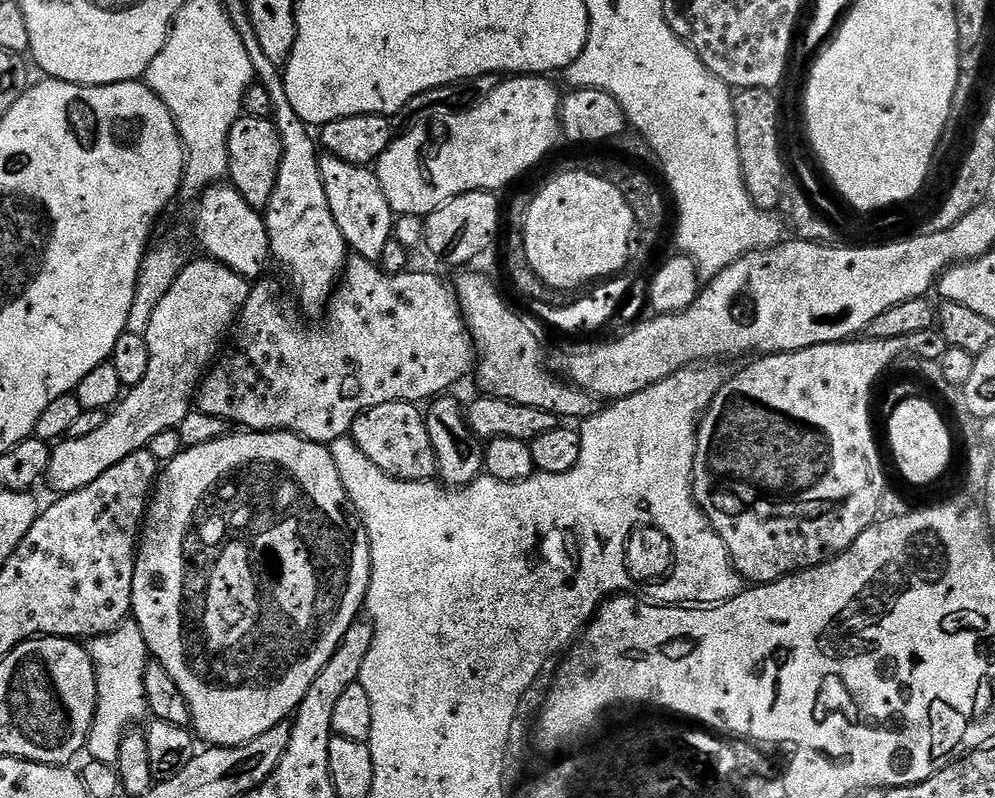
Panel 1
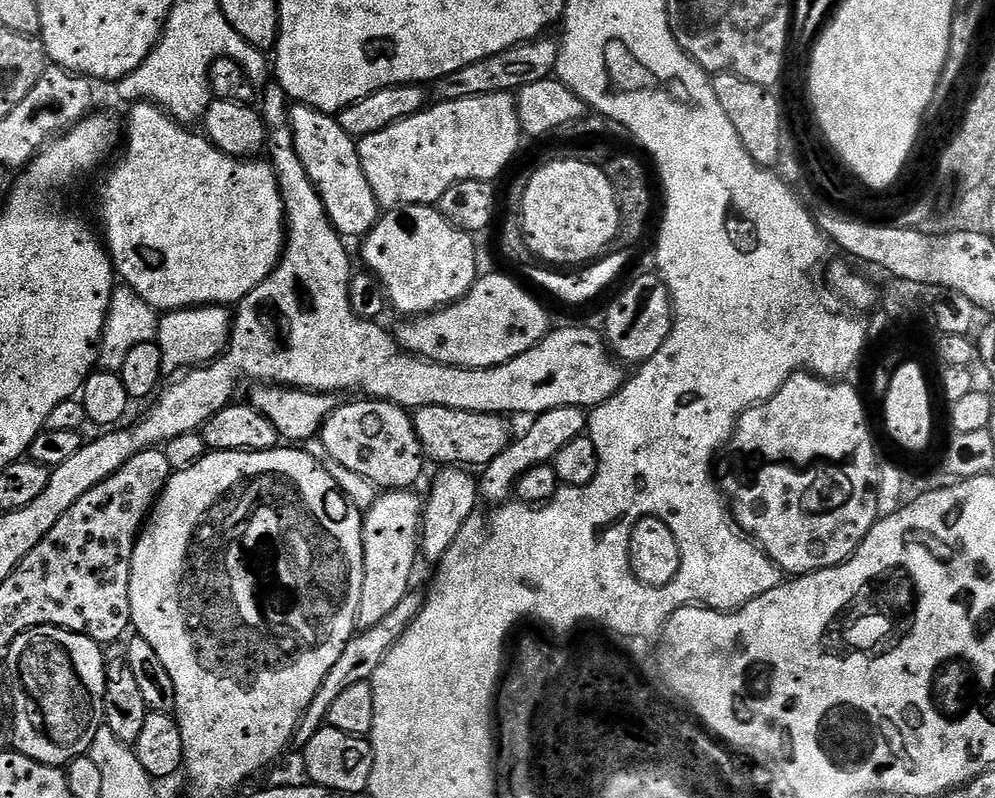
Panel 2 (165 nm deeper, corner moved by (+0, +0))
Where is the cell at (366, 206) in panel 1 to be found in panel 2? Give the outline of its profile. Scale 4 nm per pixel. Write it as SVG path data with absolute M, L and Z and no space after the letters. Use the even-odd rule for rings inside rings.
M296 104L291 109L290 122L298 158L302 158L302 166L306 166L306 174L310 178L310 182L314 182L314 186L322 198L322 206L326 206L326 214L333 226L336 227L336 231L344 238L367 236L369 230L380 221L382 209L380 203L374 198L374 190L370 190L370 182L366 182L357 141L350 134L346 134L346 130L342 130L340 121L335 115L319 112L317 108L307 108L305 104Z

